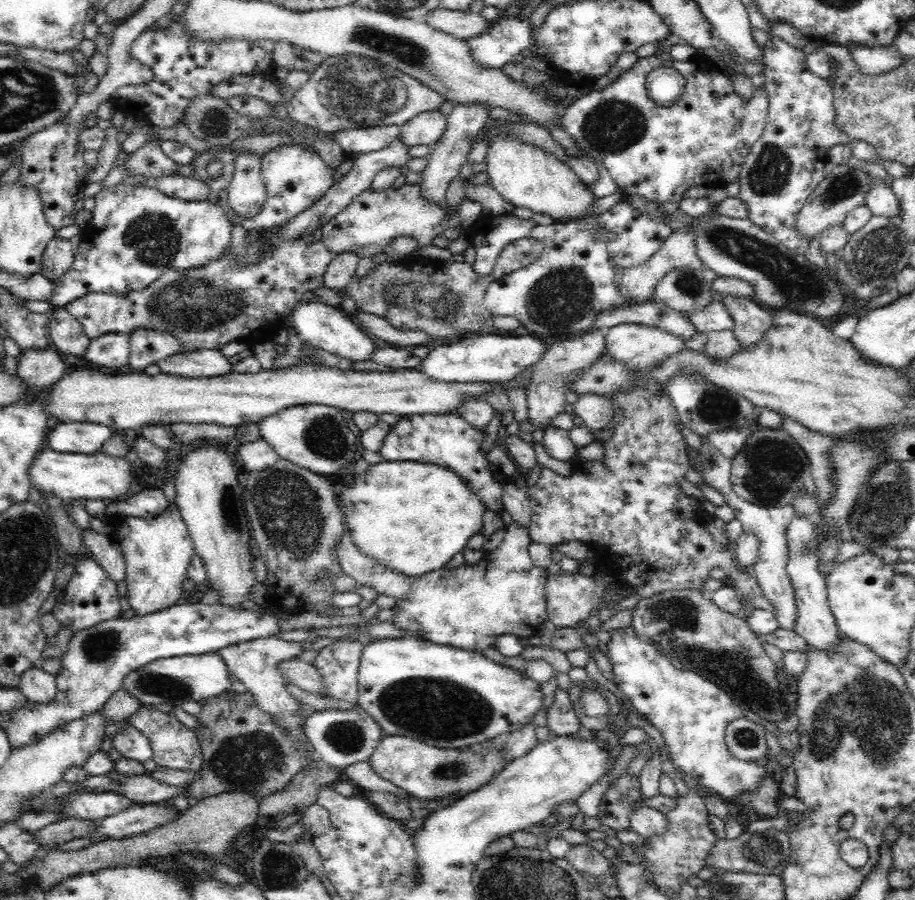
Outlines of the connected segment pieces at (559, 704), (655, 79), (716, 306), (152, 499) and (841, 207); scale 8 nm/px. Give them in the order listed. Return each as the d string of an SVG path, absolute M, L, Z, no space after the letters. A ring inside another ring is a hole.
M555 687L555 697L547 712L547 727L551 736L573 736L580 732L580 721L574 713L572 701L565 688Z
M672 67L655 68L645 80L647 93L651 100L659 106L673 106L684 90L682 73Z
M712 301L701 311L694 311L687 319L696 327L697 332L722 332L732 331L734 320L729 315L724 303Z
M161 489L143 490L126 502L111 502L107 506L108 517L113 515L151 518L169 509L170 501Z
M849 164L828 167L822 182L814 192L809 194L802 210L795 216L798 232L801 232L802 236L812 239L813 236L826 230L826 228L830 228L834 224L841 224L853 208L865 204L866 193L870 187L873 187L874 179L876 178L864 171L860 172Z

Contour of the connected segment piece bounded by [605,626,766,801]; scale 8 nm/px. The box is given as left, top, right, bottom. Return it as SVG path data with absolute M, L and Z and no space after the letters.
M632 626L612 628L608 632L610 638L606 641L605 655L612 667L612 681L623 693L622 696L628 702L629 707L635 712L644 714L650 720L650 724L660 731L678 772L694 778L702 787L727 801L740 792L754 790L758 786L760 776L766 774L766 769L760 768L754 762L742 762L742 760L732 757L724 744L726 726L732 720L742 717L743 709L740 708L740 705L737 705L732 697L716 687L712 681L704 679L702 675L690 670L678 671L670 663L668 657L658 652L657 646L642 640Z

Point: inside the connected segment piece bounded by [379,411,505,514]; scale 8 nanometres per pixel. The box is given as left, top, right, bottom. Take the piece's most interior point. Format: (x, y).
(446, 439)

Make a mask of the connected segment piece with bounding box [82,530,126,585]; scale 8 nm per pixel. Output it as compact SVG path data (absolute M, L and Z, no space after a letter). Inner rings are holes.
M94 530L82 532L83 547L116 585L125 580L124 557L118 545Z

